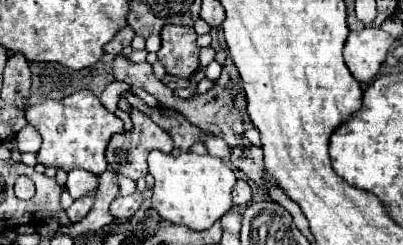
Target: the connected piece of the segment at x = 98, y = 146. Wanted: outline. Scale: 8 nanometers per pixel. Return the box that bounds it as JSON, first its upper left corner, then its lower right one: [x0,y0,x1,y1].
[25,90,123,174]

